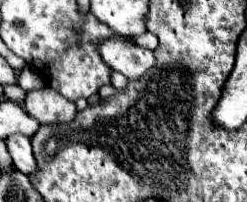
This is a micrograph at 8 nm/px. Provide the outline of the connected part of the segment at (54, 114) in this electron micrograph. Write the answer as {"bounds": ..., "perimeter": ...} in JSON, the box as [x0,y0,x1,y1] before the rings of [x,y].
{"bounds":[24,87,76,123],"perimeter":[[[50,87],[28,91],[24,107],[40,123],[66,123],[76,115],[76,105]]]}

